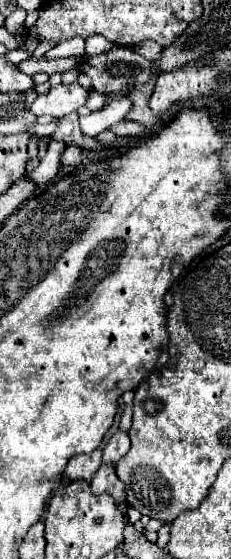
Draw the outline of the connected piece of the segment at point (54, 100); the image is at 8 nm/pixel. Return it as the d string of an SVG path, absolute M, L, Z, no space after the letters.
M57 85L51 87L45 95L39 95L33 105L31 105L31 113L35 117L39 115L51 115L51 117L65 117L73 111L77 111L79 107L83 107L87 101L87 91L79 85Z

